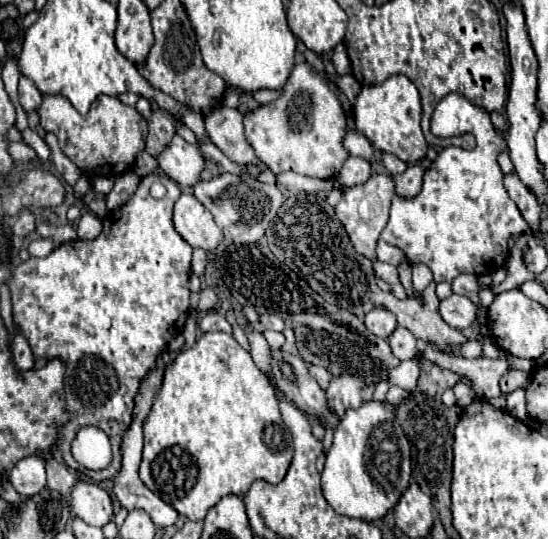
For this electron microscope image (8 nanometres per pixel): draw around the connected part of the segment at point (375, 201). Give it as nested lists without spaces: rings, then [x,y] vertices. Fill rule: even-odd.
[[[373,175],[367,183],[355,185],[349,189],[343,189],[341,201],[335,205],[335,213],[339,221],[345,225],[349,239],[357,253],[375,259],[375,245],[379,239],[379,233],[383,231],[387,219],[389,219],[389,205],[395,197],[395,185],[389,175]]]

